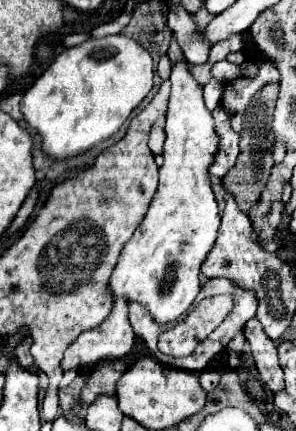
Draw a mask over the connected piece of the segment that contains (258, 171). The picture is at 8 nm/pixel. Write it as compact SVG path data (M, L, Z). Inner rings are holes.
M268 83L266 87L262 87L248 111L244 113L242 117L242 139L240 139L240 155L238 155L238 161L236 165L232 167L232 171L222 179L224 185L228 187L228 191L236 197L238 205L240 205L240 211L248 213L250 207L258 201L266 181L268 181L268 175L270 175L270 169L274 167L272 163L272 147L274 147L274 137L272 137L272 131L270 131L270 123L272 123L272 113L274 113L274 105L276 105L276 99L278 99L278 89L280 89L280 83Z

